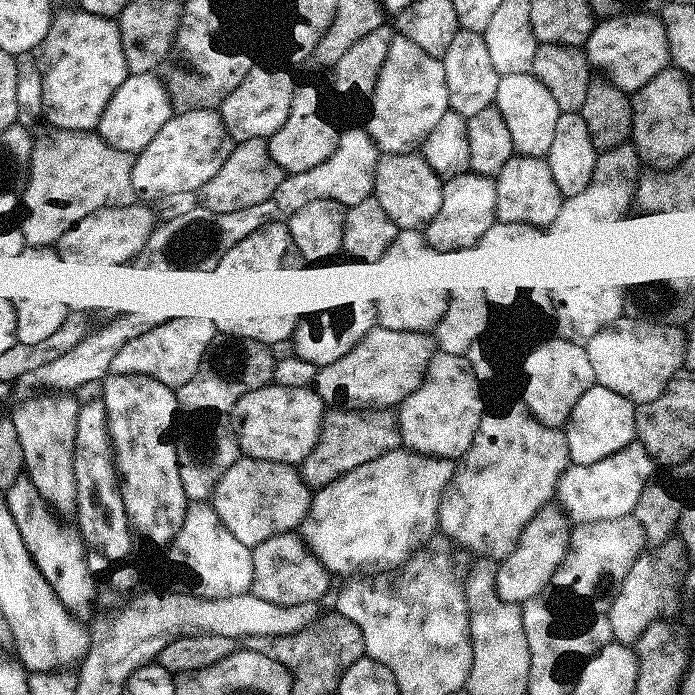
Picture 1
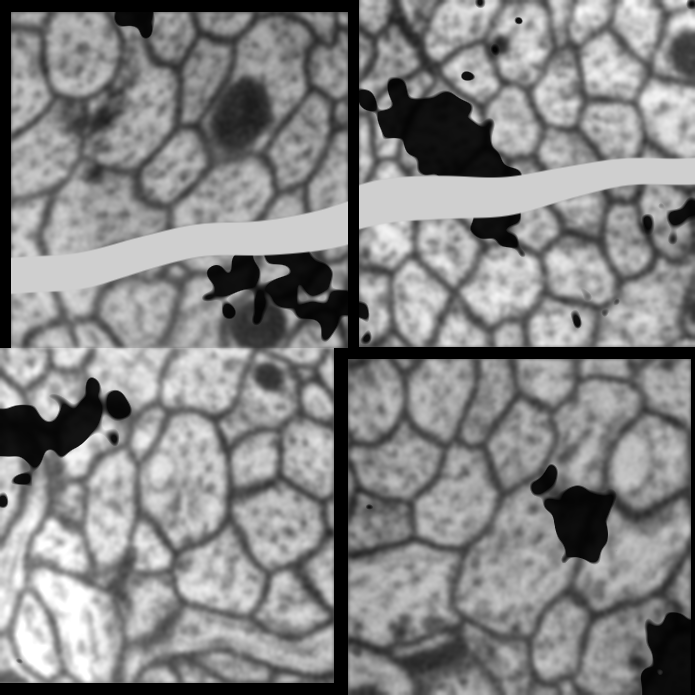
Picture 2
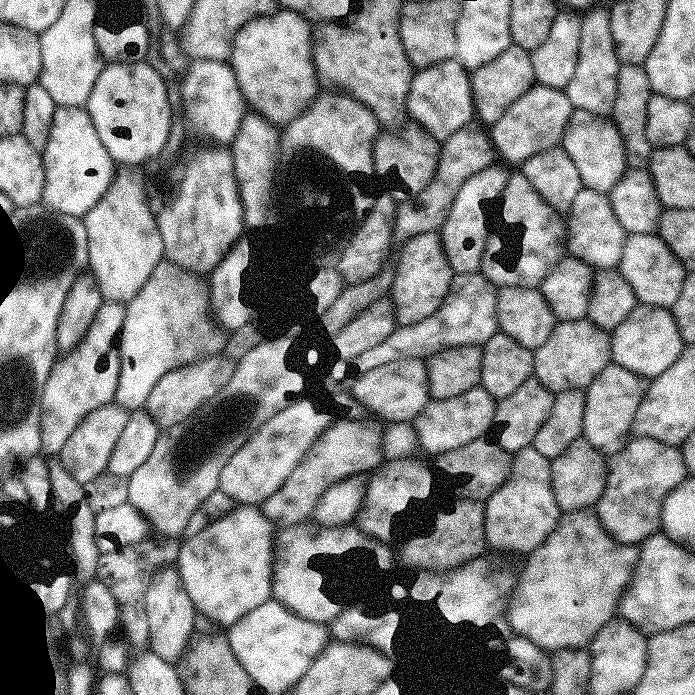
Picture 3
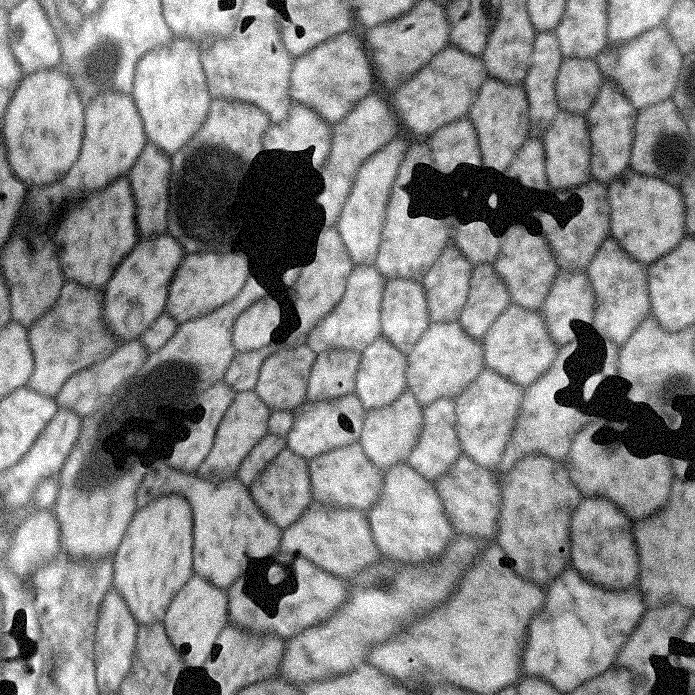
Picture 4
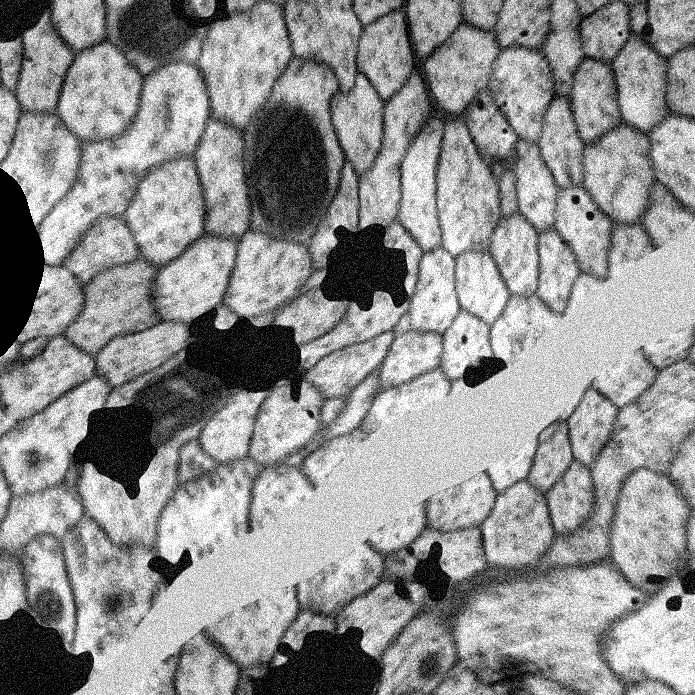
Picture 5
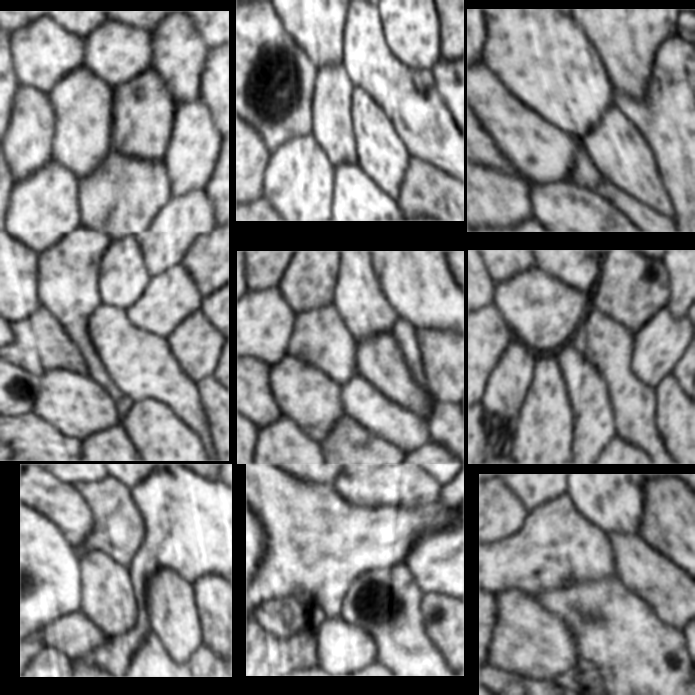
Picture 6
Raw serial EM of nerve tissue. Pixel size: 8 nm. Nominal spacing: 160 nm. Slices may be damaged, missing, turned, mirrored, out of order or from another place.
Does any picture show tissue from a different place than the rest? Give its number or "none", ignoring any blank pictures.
none

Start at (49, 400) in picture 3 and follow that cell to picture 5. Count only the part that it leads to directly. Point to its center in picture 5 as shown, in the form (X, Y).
(52, 306)

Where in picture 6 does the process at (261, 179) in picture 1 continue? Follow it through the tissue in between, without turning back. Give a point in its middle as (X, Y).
(484, 510)

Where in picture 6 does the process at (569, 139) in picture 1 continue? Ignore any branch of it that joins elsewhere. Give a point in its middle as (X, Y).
(122, 281)

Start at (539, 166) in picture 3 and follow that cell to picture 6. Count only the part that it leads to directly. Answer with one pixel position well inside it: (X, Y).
(506, 385)

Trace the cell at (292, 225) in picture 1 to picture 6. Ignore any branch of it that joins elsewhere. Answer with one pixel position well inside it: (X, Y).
(379, 360)

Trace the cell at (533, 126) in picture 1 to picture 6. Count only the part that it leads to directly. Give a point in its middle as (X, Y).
(178, 231)

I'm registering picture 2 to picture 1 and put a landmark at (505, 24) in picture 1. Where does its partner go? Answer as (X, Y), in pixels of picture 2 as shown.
(554, 70)

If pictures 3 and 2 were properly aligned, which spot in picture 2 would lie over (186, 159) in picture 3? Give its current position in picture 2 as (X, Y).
(122, 102)

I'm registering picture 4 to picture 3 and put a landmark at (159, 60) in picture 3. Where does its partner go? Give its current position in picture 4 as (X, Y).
(76, 70)

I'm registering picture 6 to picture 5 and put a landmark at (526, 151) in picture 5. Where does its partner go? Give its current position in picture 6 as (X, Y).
(473, 401)

